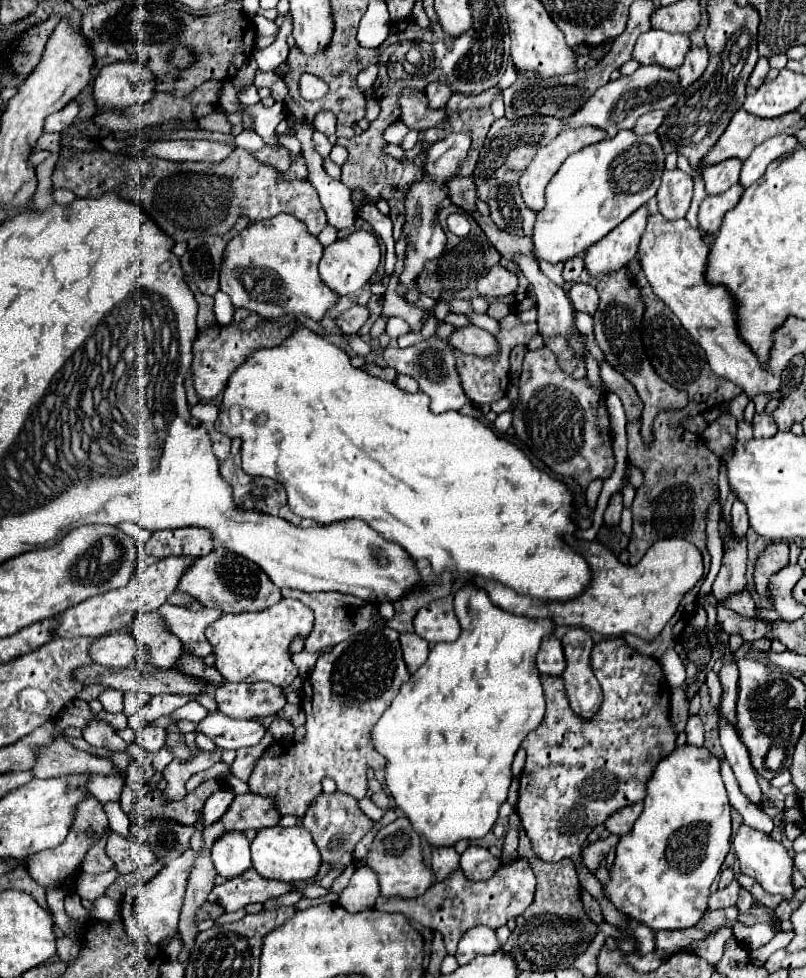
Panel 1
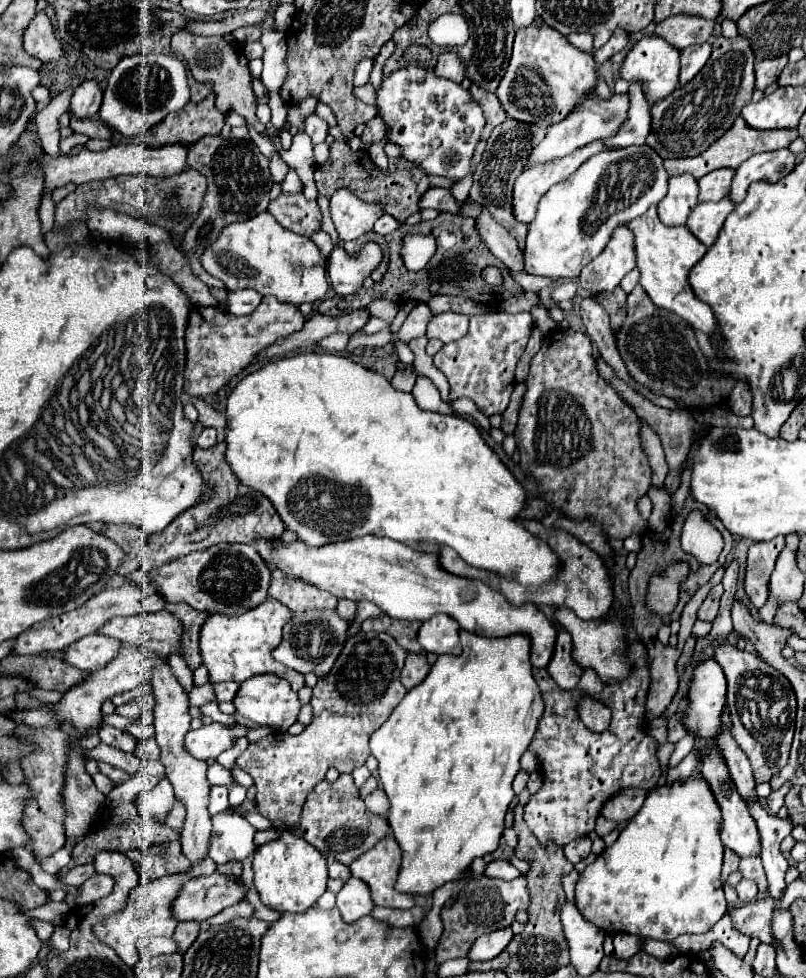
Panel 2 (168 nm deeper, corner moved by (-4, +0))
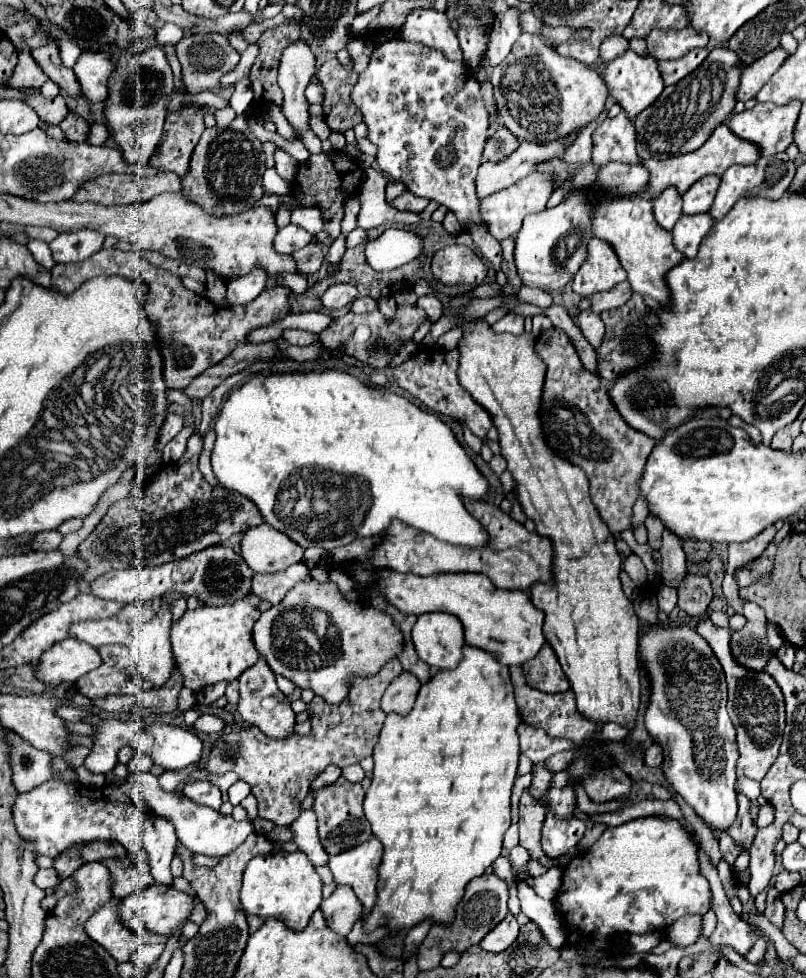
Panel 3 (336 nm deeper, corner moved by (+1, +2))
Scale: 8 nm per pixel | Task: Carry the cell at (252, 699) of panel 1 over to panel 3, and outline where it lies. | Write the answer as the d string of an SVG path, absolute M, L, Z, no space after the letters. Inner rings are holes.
M264 657L252 665L248 671L240 675L240 701L238 701L238 713L244 721L250 725L256 725L262 733L266 733L272 739L284 739L292 733L294 727L294 711L290 707L290 699L278 691L278 685L274 681L274 671L264 663Z

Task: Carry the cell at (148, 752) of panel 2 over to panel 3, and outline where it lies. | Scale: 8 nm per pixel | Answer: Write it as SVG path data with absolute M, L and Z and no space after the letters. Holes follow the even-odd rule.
M136 751L134 757L128 761L128 771L140 773L140 771L150 771L152 767L152 757L150 755L142 755L142 751Z

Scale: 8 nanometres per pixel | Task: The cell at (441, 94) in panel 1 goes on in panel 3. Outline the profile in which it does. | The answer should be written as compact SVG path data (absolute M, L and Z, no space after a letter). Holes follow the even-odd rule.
M414 9L408 15L404 27L400 29L400 37L404 41L420 41L432 49L444 51L448 59L456 63L464 63L464 55L460 55L460 43L452 33L444 13L430 9Z

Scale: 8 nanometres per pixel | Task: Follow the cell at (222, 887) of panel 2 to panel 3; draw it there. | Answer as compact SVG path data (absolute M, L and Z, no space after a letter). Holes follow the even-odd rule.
M154 883L152 887L144 891L134 891L132 895L124 897L118 907L118 913L120 913L122 923L130 929L138 927L138 929L148 929L158 935L172 935L176 927L182 927L182 923L190 917L194 909L194 901L196 901L194 895L178 891L176 887L160 887L160 883Z

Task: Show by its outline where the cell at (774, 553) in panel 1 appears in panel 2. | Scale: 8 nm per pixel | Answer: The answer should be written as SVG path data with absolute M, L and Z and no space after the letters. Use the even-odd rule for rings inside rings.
M775 537L773 541L753 543L747 553L747 567L745 567L745 593L755 609L763 607L769 593L767 583L771 571L775 567L775 559L785 547L785 537Z

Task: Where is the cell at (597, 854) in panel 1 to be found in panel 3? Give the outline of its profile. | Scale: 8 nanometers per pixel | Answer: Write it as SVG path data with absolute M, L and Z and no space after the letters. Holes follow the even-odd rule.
M552 813L546 815L544 827L542 827L542 849L548 857L556 859L566 855L572 847L580 843L584 837L584 821L582 819L570 819L570 821L558 821Z

